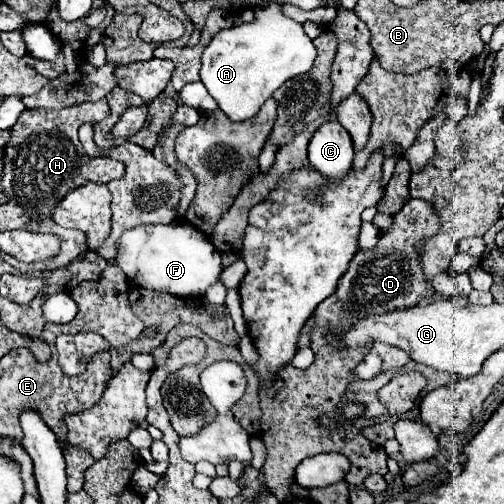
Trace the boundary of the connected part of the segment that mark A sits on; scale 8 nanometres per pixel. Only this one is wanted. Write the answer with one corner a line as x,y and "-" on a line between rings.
276,2
256,6
256,22
220,30
202,54
200,80
218,102
218,108
232,120
244,122
258,114
260,106
292,76
312,68
316,48
302,24
286,18

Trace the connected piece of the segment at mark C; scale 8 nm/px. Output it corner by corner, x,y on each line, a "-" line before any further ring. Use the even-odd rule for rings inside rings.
336,120
322,124
310,140
308,158
310,166
330,184
340,184
352,168
354,146
350,134

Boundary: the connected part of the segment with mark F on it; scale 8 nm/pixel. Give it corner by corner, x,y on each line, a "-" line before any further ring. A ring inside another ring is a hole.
184,220
166,226
136,226
134,230
124,232
118,242
116,264
126,272
130,282
180,298
204,296
212,284
220,282
222,274
220,252
214,248
210,238

